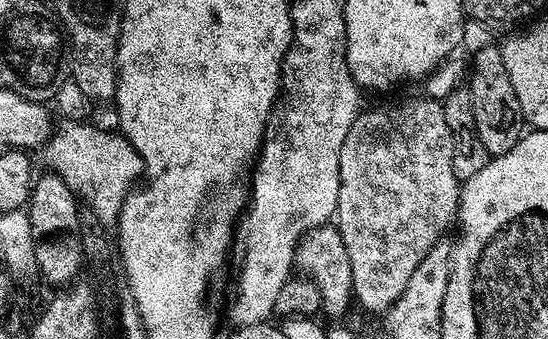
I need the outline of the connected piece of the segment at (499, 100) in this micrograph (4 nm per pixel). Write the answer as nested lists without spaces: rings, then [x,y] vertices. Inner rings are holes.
[[[500,46],[481,47],[471,55],[471,66],[467,71],[467,90],[471,93],[471,105],[475,105],[475,129],[483,149],[492,157],[502,155],[521,140],[527,124],[519,109],[519,97],[511,86],[511,77],[507,77],[507,65],[503,65],[503,53]]]

